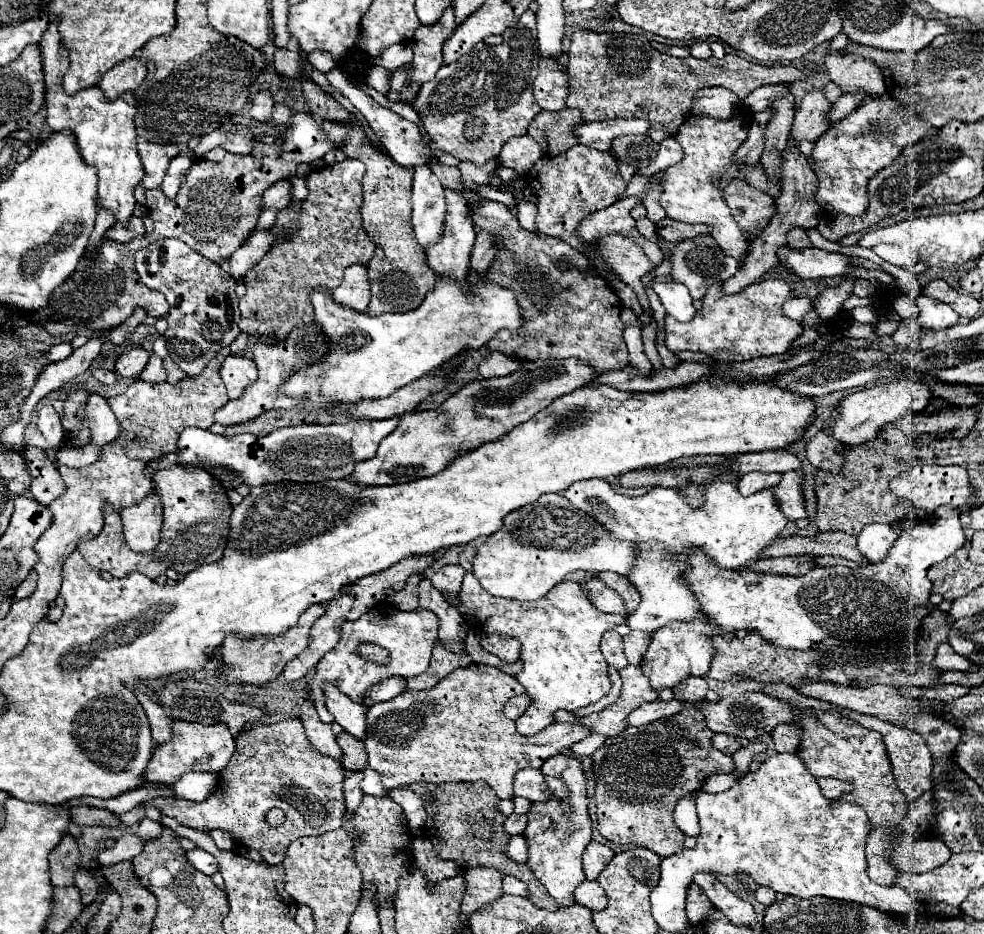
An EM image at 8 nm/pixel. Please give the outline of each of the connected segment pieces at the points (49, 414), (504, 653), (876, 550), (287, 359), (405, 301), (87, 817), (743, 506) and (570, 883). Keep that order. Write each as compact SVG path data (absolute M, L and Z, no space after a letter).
M46 405L38 411L38 429L42 431L44 439L50 443L50 447L60 447L64 443L64 427L60 421L60 415L54 411L52 405Z
M482 635L480 645L486 651L490 651L490 653L494 653L506 661L514 661L520 657L520 643L514 639L502 639L498 635Z
M872 523L866 525L858 535L858 549L868 563L878 563L886 557L892 543L898 539L900 531L892 525Z
M306 323L304 327L296 327L286 343L256 343L254 347L254 361L258 367L258 381L254 383L254 387L250 387L250 391L246 391L246 395L242 395L242 399L236 401L228 401L224 407L220 407L214 415L214 419L222 425L240 425L246 421L252 421L256 417L260 417L266 411L272 409L292 409L294 407L294 399L286 399L286 395L278 395L278 387L290 379L290 375L294 371L300 371L302 367L310 367L310 363L318 363L318 359L322 359L322 355L326 353L326 339L322 335L322 331L318 331L318 325Z
M304 79L304 99L310 107L310 113L314 119L324 121L324 119L334 119L342 123L350 123L350 139L342 145L348 157L358 159L366 165L366 173L362 179L364 187L364 203L360 207L366 235L374 241L376 251L372 259L368 261L368 281L370 281L370 307L368 313L382 315L382 313L404 313L416 309L426 293L434 287L436 275L430 271L426 263L426 253L424 247L416 241L414 229L412 229L412 175L414 169L402 167L396 161L392 161L388 155L378 151L368 137L362 133L360 125L356 119L338 103L334 101L328 93L324 93L318 85L314 85L310 79Z
M72 807L72 821L76 825L106 825L106 827L120 827L120 821L116 815L110 815L110 811L94 809L94 807Z
M606 479L578 481L578 483L570 485L562 495L574 507L578 507L578 509L586 511L590 517L594 517L612 537L616 537L620 541L632 541L636 545L636 561L626 577L628 577L630 585L636 587L636 591L640 593L642 599L640 599L638 609L630 615L628 625L630 625L630 629L640 629L640 631L648 631L648 633L664 627L670 621L688 623L698 617L706 617L702 611L702 605L698 603L698 599L694 599L694 591L688 587L688 581L686 581L686 573L690 571L688 555L692 551L702 551L718 569L740 569L740 567L748 565L748 561L760 559L764 549L774 539L780 537L780 531L788 523L784 513L776 507L772 489L764 489L750 497L744 497L738 491L738 485L732 481L716 481L716 483L708 483L706 487L702 487L704 505L696 507L696 509L690 507L688 497L682 495L678 489L654 487L646 495L628 497L628 495L616 493Z
M558 753L552 759L546 759L540 771L546 779L550 795L542 803L532 803L528 811L528 827L524 831L528 845L526 865L542 881L542 885L560 907L570 907L574 903L574 889L586 879L582 871L582 855L592 841L586 775L582 769L582 761L566 753Z

